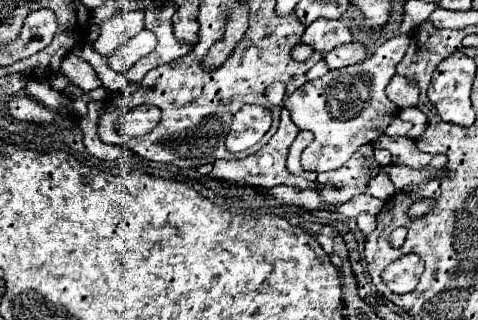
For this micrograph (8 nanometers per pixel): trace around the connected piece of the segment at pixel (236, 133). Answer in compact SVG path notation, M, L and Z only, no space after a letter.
M243 106L235 116L227 140L231 152L241 152L257 144L271 128L271 110L267 106Z

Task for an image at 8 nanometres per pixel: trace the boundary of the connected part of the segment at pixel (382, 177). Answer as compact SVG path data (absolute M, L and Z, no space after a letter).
M381 170L381 174L377 178L373 178L373 182L369 182L369 190L367 192L373 194L375 198L379 198L379 200L389 200L395 194L395 186L389 180L387 172Z

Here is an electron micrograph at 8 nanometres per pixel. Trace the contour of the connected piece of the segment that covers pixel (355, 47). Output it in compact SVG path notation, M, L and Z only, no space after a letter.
M349 42L349 44L341 44L333 52L329 52L325 56L325 62L327 62L329 70L337 70L337 68L343 68L343 66L357 64L357 62L365 60L365 56L367 56L365 44L361 44L361 42Z

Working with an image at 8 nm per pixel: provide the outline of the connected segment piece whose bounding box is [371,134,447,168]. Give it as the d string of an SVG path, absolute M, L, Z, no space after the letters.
M381 136L375 142L371 142L373 148L383 148L389 150L393 156L393 164L395 166L409 166L409 168L443 168L447 164L447 157L443 154L431 154L417 150L415 142L411 138L405 136Z

